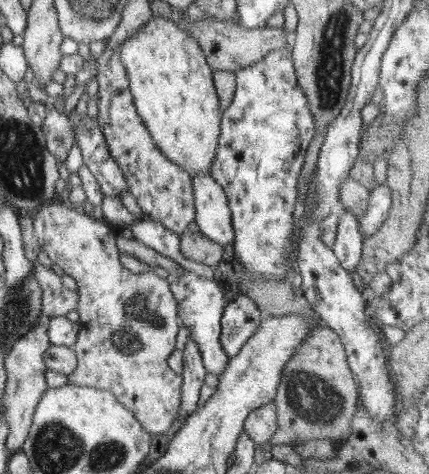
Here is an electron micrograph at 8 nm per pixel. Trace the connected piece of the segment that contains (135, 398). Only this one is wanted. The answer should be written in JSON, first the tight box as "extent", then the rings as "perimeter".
{"extent":[32,197,182,436],"perimeter":[[[57,197],[49,203],[43,204],[40,208],[32,214],[33,217],[33,230],[36,235],[37,241],[41,246],[41,250],[44,250],[51,259],[53,264],[57,264],[70,278],[74,278],[77,282],[77,295],[76,295],[76,308],[80,315],[80,320],[78,322],[80,326],[80,331],[78,332],[78,337],[76,343],[73,345],[73,350],[75,351],[77,362],[76,370],[67,376],[69,382],[73,385],[86,386],[90,388],[102,389],[109,391],[111,394],[116,396],[118,402],[121,402],[128,410],[131,410],[135,417],[138,419],[139,424],[141,424],[145,430],[154,436],[159,436],[168,432],[174,424],[174,420],[179,416],[181,412],[181,400],[182,400],[182,377],[176,375],[168,365],[168,358],[172,355],[174,346],[176,345],[176,339],[178,336],[178,331],[180,324],[177,319],[176,306],[174,303],[175,296],[170,290],[169,282],[166,278],[158,276],[155,272],[143,271],[141,274],[136,274],[122,266],[120,263],[120,252],[118,247],[116,247],[117,233],[110,224],[103,224],[94,219],[92,215],[87,215],[80,208],[74,208],[68,200],[60,201]]]}

